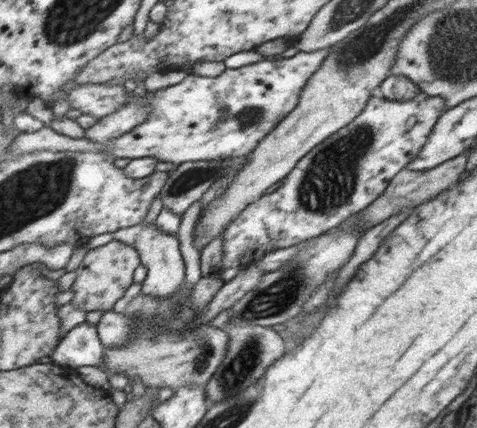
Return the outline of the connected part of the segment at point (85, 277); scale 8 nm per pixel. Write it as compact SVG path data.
M113 239L98 248L87 251L79 267L74 270L76 275L69 288L73 291L73 298L69 303L85 312L109 311L132 283L133 270L139 266L140 259L132 245Z

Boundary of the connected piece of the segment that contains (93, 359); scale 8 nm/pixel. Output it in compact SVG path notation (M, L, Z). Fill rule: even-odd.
M83 321L76 324L60 338L60 342L56 344L52 354L48 357L53 363L62 364L65 367L95 366L104 368L104 364L102 364L102 352L104 348L98 339L96 325L89 325L86 321Z

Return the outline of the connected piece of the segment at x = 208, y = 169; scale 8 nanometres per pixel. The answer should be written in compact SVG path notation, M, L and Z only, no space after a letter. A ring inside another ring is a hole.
M247 156L178 164L170 171L165 186L161 188L158 197L162 206L181 216L218 178L225 177L229 183L246 159Z

